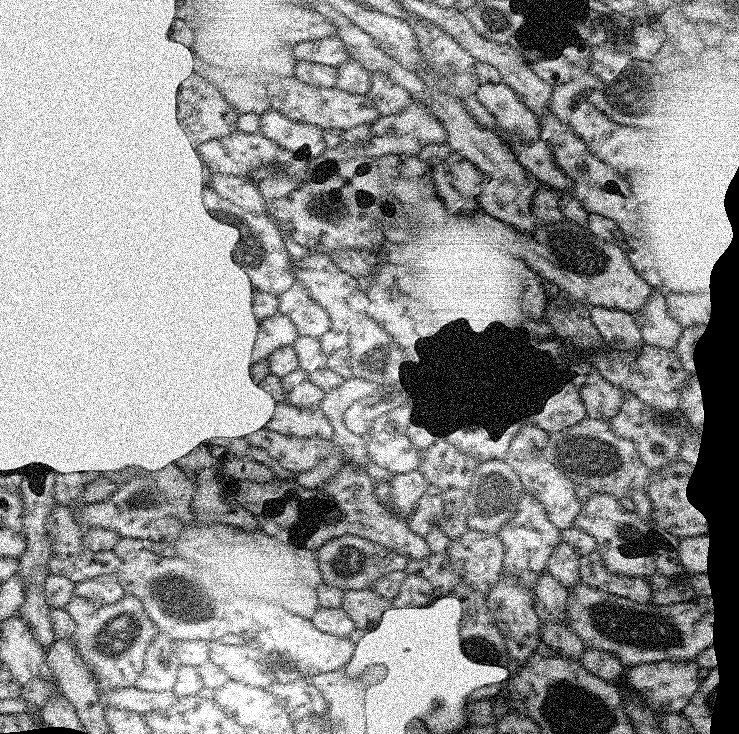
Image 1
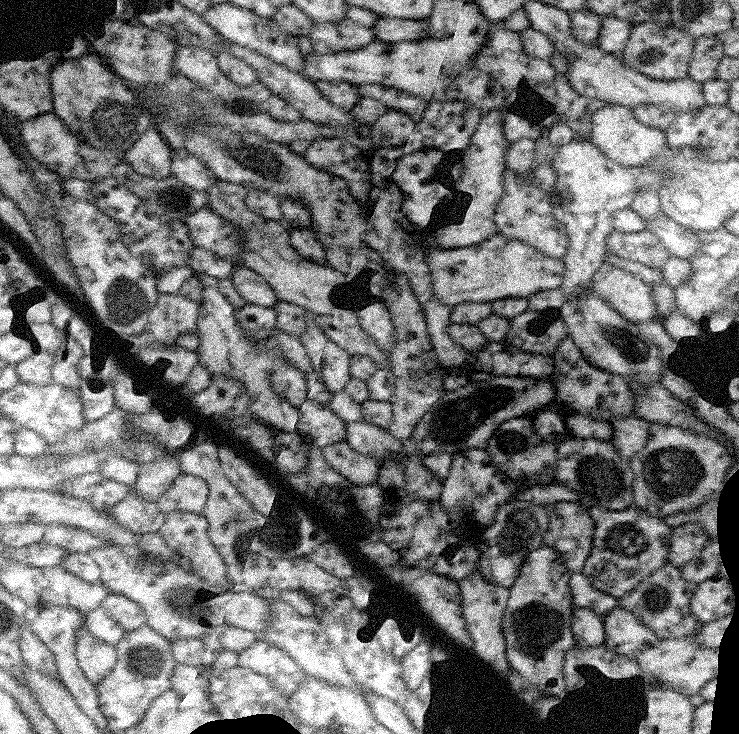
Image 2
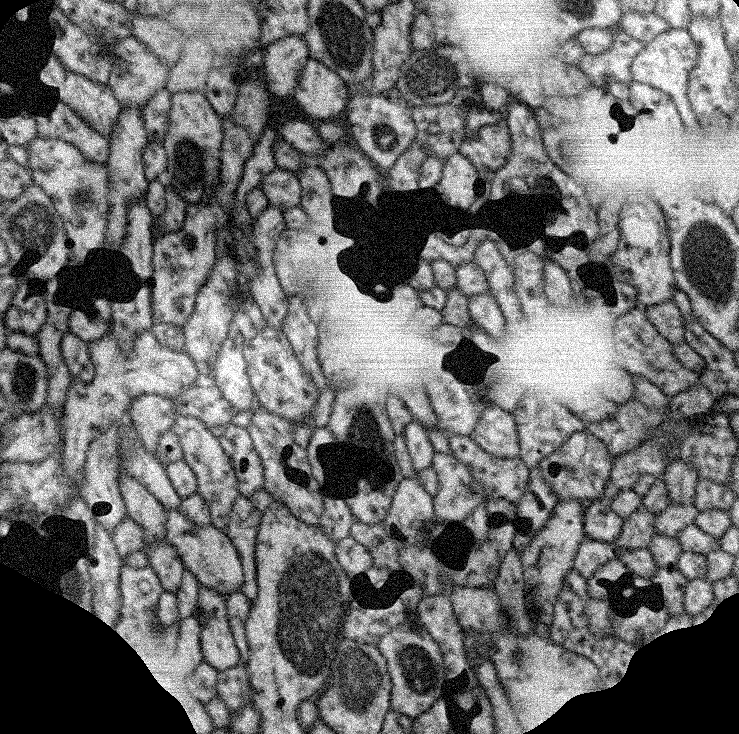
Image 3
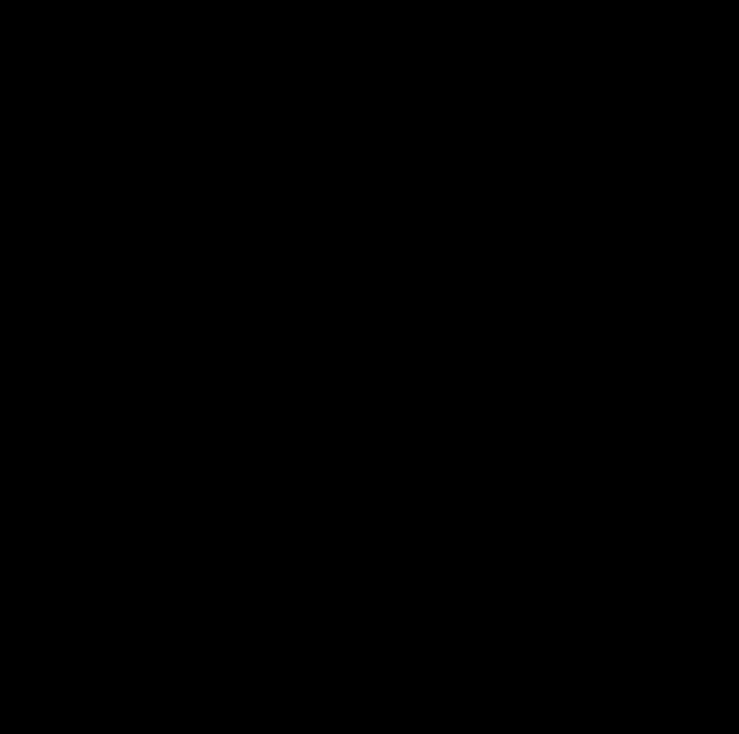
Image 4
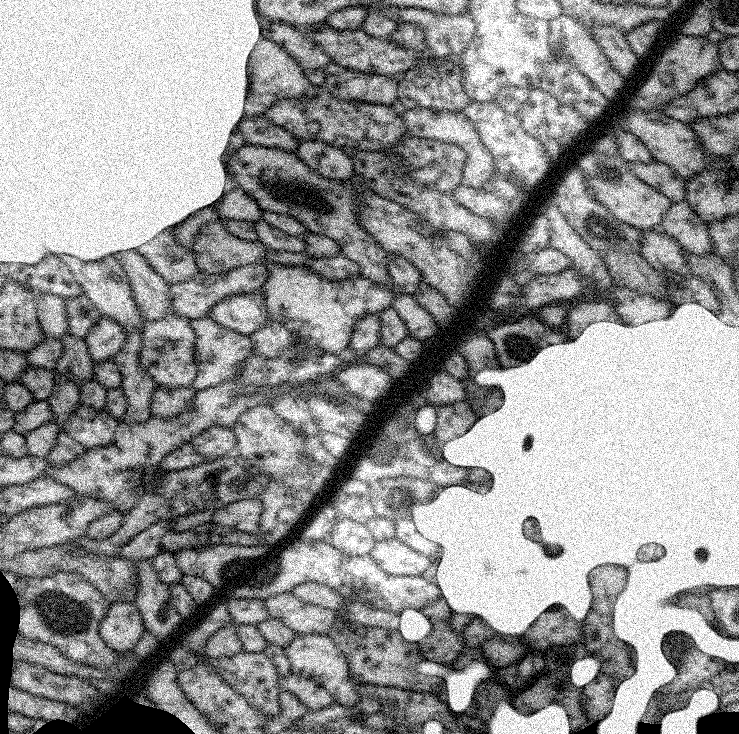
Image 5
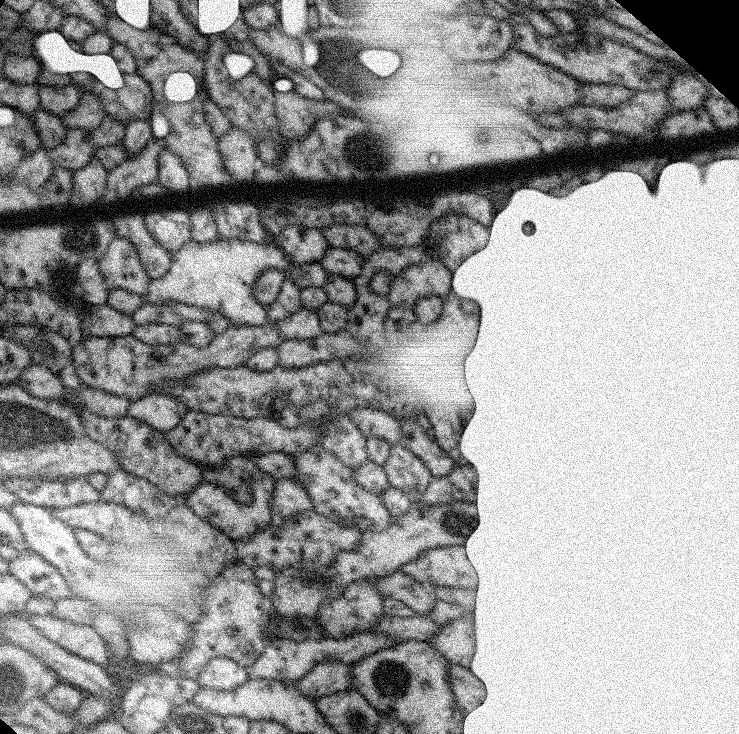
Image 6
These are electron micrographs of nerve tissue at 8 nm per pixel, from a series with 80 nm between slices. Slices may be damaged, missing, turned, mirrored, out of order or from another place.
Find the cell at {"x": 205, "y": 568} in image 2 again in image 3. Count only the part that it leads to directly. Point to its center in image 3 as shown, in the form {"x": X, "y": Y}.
{"x": 667, "y": 317}

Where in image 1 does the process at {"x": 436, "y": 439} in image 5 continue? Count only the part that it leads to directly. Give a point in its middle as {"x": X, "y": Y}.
{"x": 406, "y": 490}

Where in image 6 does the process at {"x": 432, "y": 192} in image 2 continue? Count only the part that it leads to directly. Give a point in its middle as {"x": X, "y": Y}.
{"x": 213, "y": 504}

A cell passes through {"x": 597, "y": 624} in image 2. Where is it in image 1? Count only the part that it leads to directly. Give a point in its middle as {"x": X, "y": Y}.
{"x": 564, "y": 564}

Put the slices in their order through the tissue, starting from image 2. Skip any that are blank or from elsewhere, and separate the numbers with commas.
2, 6, 5, 3, 1

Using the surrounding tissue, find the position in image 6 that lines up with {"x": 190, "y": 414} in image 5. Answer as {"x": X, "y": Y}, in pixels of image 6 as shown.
{"x": 203, "y": 174}

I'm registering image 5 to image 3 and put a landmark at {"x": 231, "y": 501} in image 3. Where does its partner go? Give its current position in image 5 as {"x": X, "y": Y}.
{"x": 332, "y": 49}

